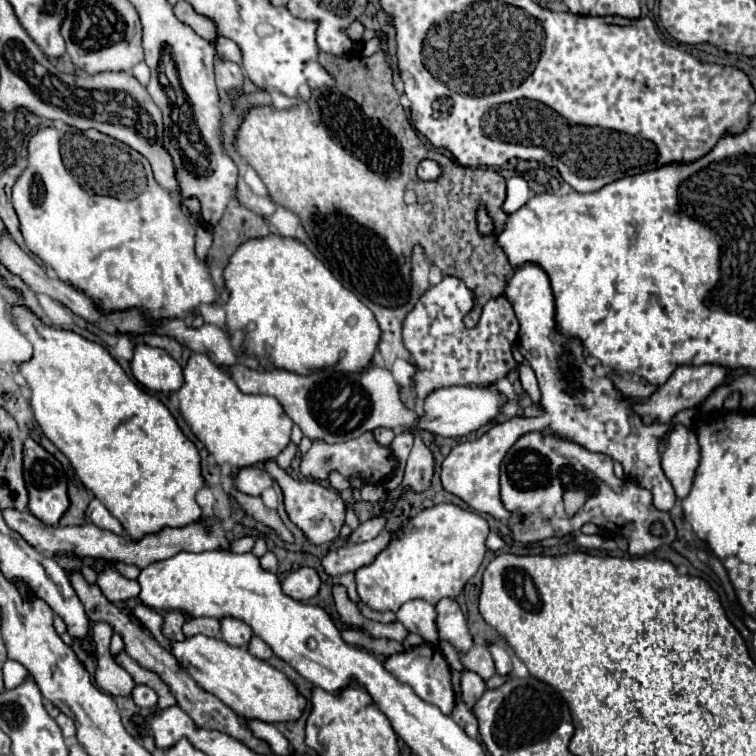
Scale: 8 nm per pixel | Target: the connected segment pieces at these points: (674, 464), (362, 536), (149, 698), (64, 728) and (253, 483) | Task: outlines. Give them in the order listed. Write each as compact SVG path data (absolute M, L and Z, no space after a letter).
M677 424L669 434L669 444L663 452L663 472L675 488L679 500L683 500L691 486L701 462L701 448L693 430Z
M375 516L367 522L361 522L357 530L353 530L353 534L349 536L349 542L351 544L361 544L361 542L367 542L367 540L373 540L375 536L379 536L385 528L385 518L383 516Z
M135 686L131 696L133 696L135 704L141 706L143 710L149 710L149 708L153 708L157 704L157 692L153 688L149 688L149 686Z
M59 714L59 716L57 716L57 724L59 724L59 728L61 728L61 732L63 732L65 738L73 738L73 736L75 736L77 728L75 728L75 724L73 724L73 720L71 720L69 716Z
M255 466L241 468L235 476L235 488L249 496L259 496L271 484L273 484L273 478L265 470L255 468Z

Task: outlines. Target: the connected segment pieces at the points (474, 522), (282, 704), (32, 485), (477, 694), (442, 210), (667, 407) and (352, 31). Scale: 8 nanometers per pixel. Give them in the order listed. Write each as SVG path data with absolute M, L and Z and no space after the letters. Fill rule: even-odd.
M437 504L413 516L397 532L375 560L355 572L361 602L371 610L397 612L405 602L421 598L437 604L443 598L457 598L467 580L479 570L485 558L489 524L475 512L455 504Z
M193 636L185 642L173 642L171 654L203 690L215 694L243 718L267 724L295 722L307 706L307 700L283 672L251 656L245 648L235 648L209 636Z
M33 438L25 440L25 448L23 448L23 476L25 476L25 484L29 490L29 512L33 516L37 516L41 522L57 526L61 516L69 510L69 494L67 494L67 478L65 472L61 470L61 462L49 454L39 442L35 442Z
M465 670L461 674L461 690L463 690L463 700L471 708L485 692L485 680L471 670Z
M321 52L319 62L335 76L335 86L313 90L307 102L285 112L271 106L249 110L237 132L237 152L257 170L271 200L299 216L305 232L325 258L327 268L345 288L385 308L403 306L411 290L411 254L415 244L419 244L429 262L435 264L443 276L473 280L471 286L477 292L477 304L471 316L465 318L465 324L473 328L479 322L485 302L503 294L505 280L513 272L505 252L497 246L501 234L499 220L507 218L501 210L505 200L505 178L491 168L485 168L485 174L481 174L481 168L461 168L441 152L425 148L425 142L407 122L405 110L399 104L399 94L393 88L391 68L383 52L369 58L361 54L333 56ZM425 158L441 166L443 174L439 180L423 180L417 176L417 164ZM479 206L485 206L487 214L493 218L495 230L491 234L481 234L477 230Z
M703 364L703 366L681 366L673 372L673 376L657 388L657 392L651 396L651 400L647 404L637 404L633 402L633 410L645 420L645 422L661 422L661 424L669 424L671 418L687 408L695 408L699 406L707 396L713 394L713 390L717 390L719 386L723 386L729 378L729 368L719 366L719 364Z
M359 20L351 22L351 24L345 28L345 34L347 34L347 36L349 36L349 40L353 40L353 42L363 40L363 32L365 32L365 26L363 26Z

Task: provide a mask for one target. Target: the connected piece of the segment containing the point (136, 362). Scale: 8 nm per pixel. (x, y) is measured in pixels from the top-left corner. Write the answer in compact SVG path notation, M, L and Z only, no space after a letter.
M137 346L131 370L135 380L153 392L171 394L183 384L183 368L161 348Z

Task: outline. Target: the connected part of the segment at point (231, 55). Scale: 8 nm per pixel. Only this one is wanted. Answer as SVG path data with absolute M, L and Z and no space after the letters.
M217 38L215 42L215 50L223 60L231 60L235 64L241 64L241 52L237 48L237 44L233 44L233 40L225 40L225 38Z

